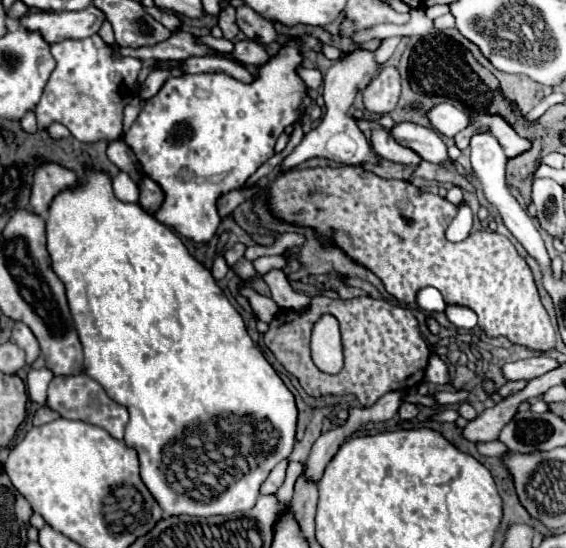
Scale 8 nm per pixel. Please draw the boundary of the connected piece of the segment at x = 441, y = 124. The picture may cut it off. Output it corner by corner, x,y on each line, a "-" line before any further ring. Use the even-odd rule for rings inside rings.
440,104
428,112
432,128
444,136
456,136
468,126
468,116
454,104

